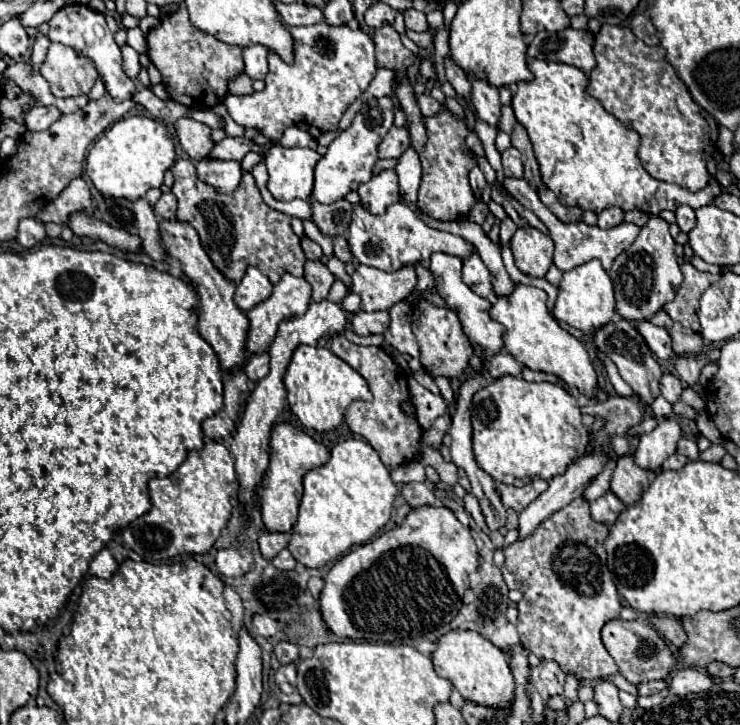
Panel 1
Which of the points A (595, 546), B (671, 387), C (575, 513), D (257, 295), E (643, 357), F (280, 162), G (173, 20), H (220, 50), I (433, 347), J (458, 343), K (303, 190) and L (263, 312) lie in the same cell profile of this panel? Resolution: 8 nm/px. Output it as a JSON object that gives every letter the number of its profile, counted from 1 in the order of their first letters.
{"A":1,"B":2,"C":1,"D":3,"E":4,"F":5,"G":6,"H":6,"I":7,"J":7,"K":5,"L":8}

